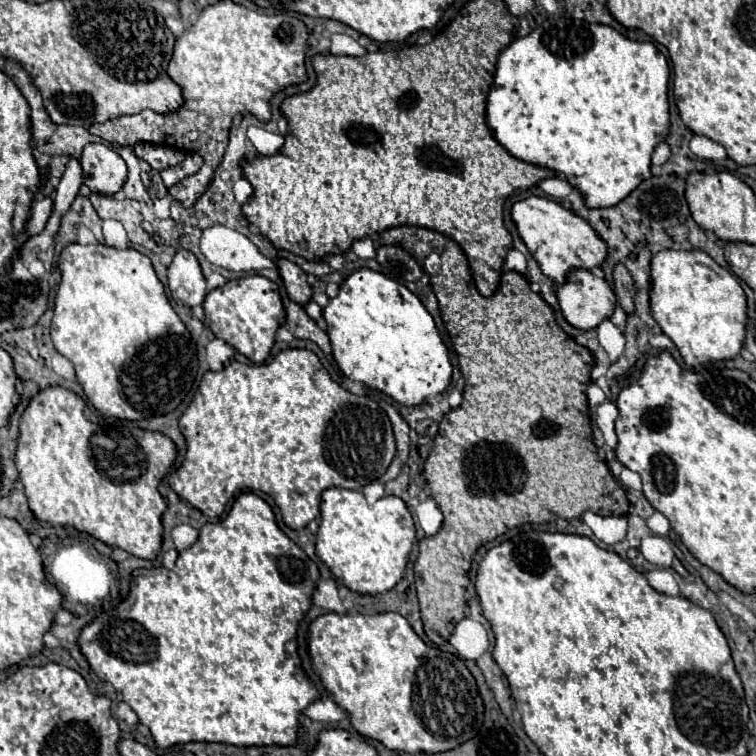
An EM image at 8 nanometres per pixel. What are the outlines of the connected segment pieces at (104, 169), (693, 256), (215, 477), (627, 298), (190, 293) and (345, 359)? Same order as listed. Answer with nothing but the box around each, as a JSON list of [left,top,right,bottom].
[[81,143,127,195],[649,249,747,367],[169,349,395,529],[613,263,635,313],[167,249,207,307],[323,269,453,405]]

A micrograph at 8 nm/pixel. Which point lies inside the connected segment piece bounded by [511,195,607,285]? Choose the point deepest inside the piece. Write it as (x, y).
(559, 240)

